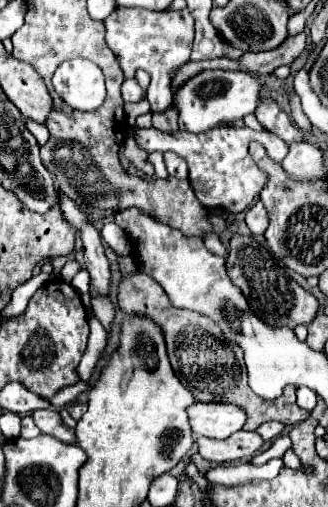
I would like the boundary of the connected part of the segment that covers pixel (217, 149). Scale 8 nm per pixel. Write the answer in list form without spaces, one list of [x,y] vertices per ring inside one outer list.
[[[219,125],[219,127],[199,133],[199,135],[189,133],[189,131],[177,131],[177,133],[169,135],[169,133],[157,131],[155,127],[151,127],[151,129],[131,127],[131,133],[133,133],[137,145],[147,153],[173,151],[179,157],[183,157],[189,165],[189,181],[191,181],[191,187],[193,187],[199,203],[207,209],[227,209],[233,215],[247,209],[251,205],[253,197],[259,195],[266,183],[266,176],[263,176],[263,172],[254,164],[247,151],[249,143],[259,141],[275,161],[281,161],[289,153],[289,145],[265,129],[255,131],[249,127]]]

